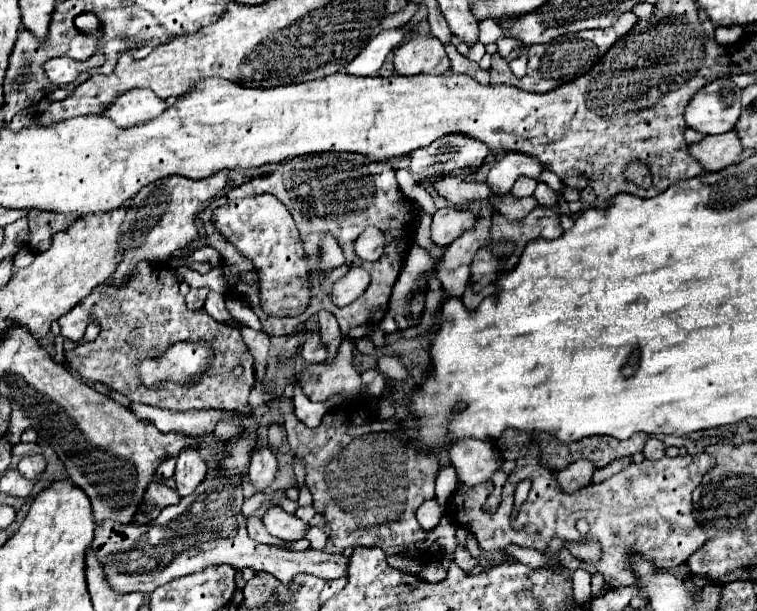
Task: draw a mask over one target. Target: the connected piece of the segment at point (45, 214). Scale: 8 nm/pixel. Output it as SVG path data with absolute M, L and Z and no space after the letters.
M34 209L34 211L28 213L28 221L30 221L30 241L28 241L28 249L34 251L34 253L46 251L50 247L52 235L58 233L58 231L64 231L66 227L70 227L70 225L62 223L64 219L58 219L58 213L56 211L38 211L38 209Z

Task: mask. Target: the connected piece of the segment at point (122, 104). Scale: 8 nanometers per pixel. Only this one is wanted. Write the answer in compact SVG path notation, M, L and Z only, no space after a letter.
M130 89L108 107L106 115L118 127L134 127L156 119L164 109L166 103L152 89Z

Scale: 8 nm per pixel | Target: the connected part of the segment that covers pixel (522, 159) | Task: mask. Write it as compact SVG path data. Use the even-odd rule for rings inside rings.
M508 151L488 173L488 183L494 193L506 193L512 189L514 181L520 175L538 179L538 175L546 169L544 163L540 163L536 157L520 151Z

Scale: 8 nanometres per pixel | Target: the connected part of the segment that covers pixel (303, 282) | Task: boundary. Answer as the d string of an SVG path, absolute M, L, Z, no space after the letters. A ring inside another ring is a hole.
M254 195L246 199L234 199L218 207L212 215L220 233L248 259L260 273L262 309L272 315L296 315L304 311L311 299L304 249L298 239L298 229L286 205L274 195ZM296 253L296 257L292 255Z

